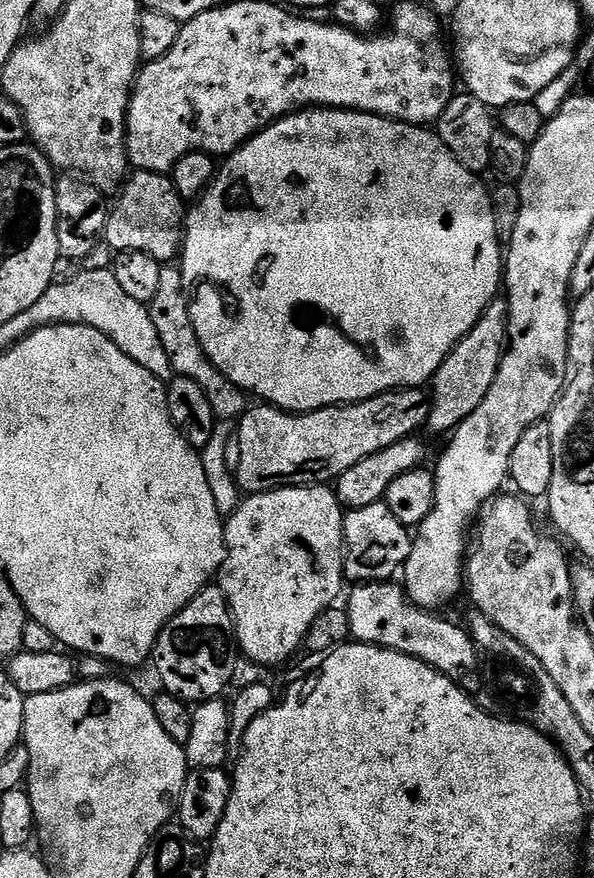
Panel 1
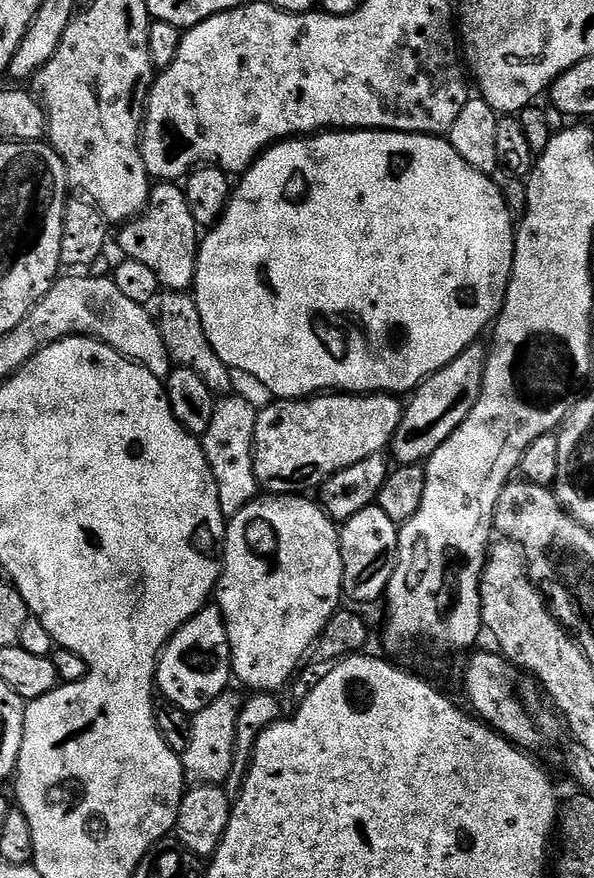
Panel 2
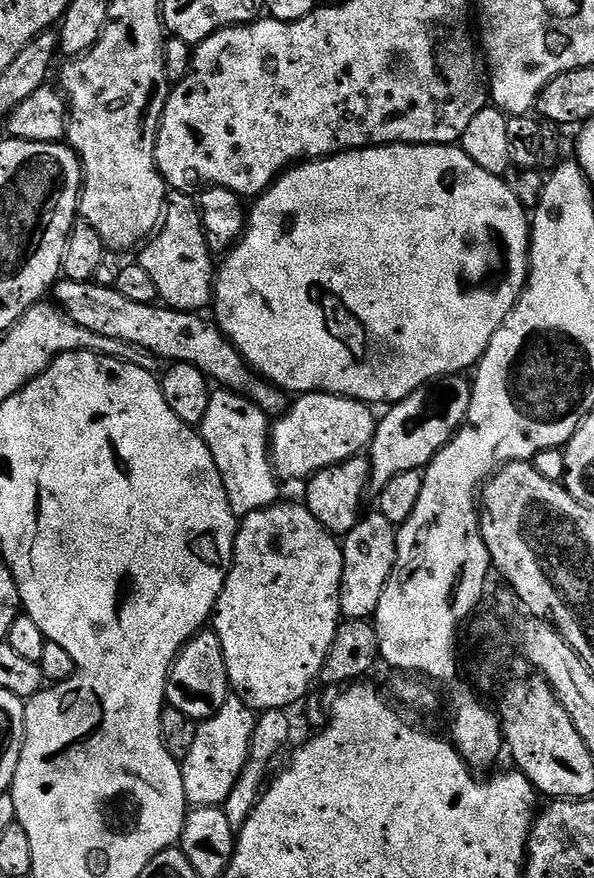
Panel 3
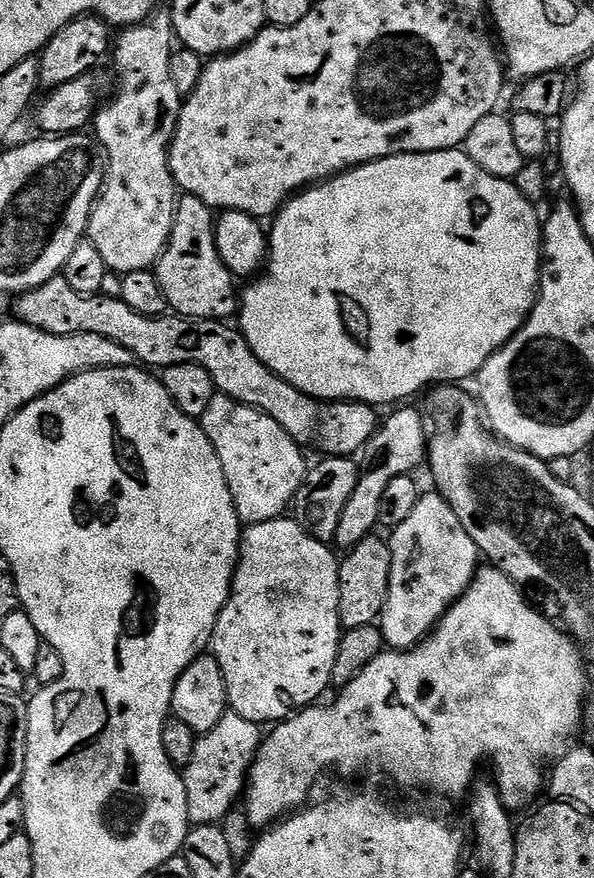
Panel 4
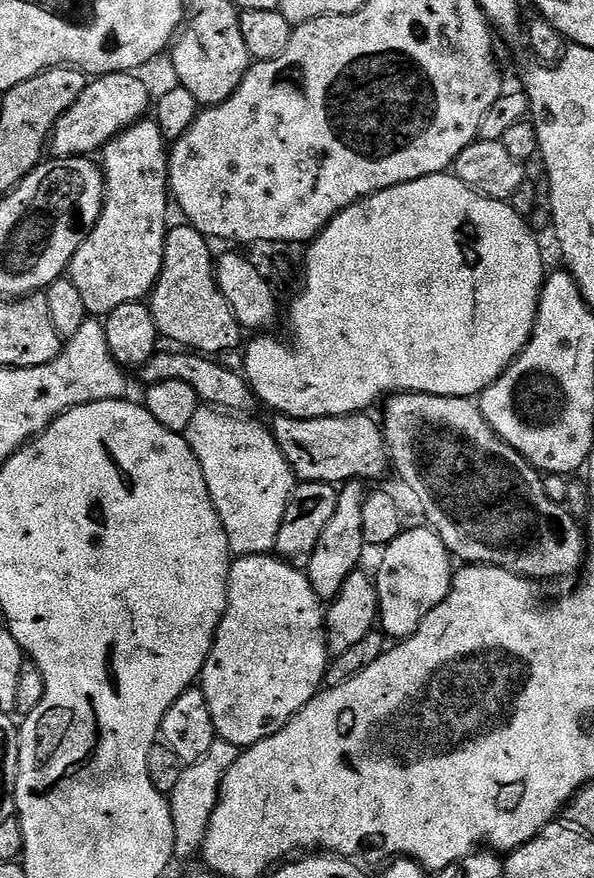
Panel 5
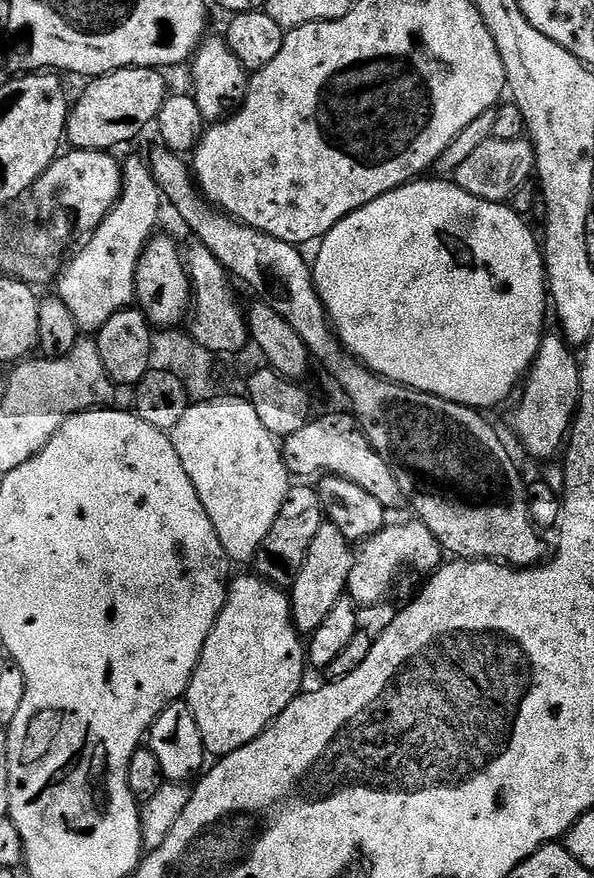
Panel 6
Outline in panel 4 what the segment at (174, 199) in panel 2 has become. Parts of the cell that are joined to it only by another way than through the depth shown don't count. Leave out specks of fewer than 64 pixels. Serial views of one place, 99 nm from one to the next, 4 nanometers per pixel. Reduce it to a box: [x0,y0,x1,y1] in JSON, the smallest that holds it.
[154,195,238,321]

